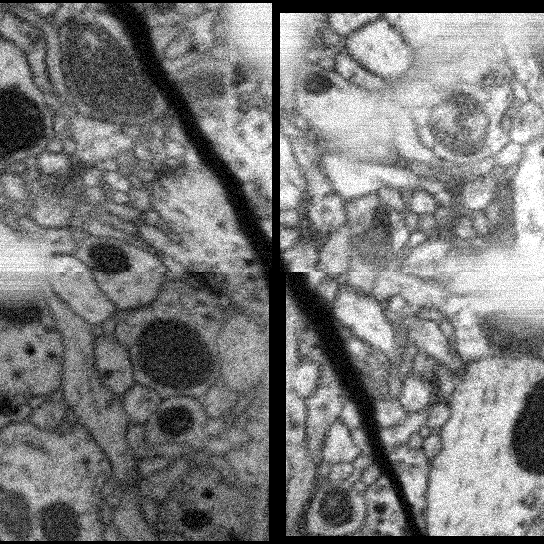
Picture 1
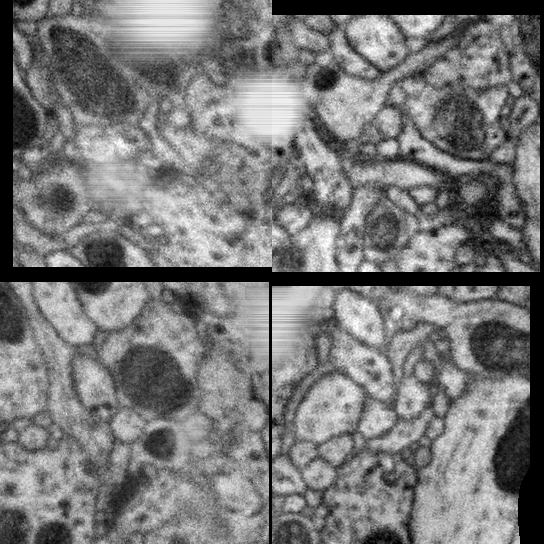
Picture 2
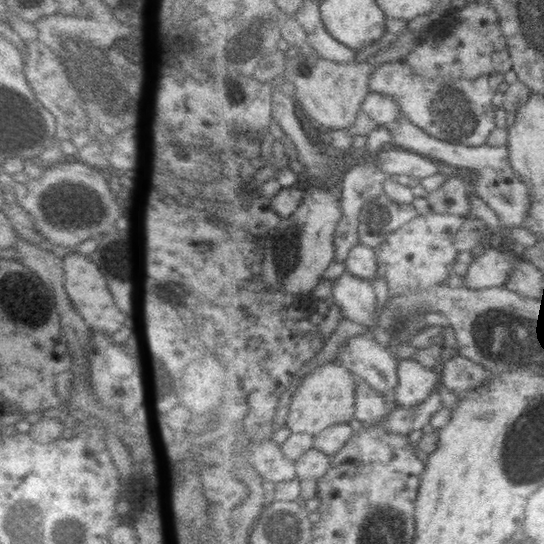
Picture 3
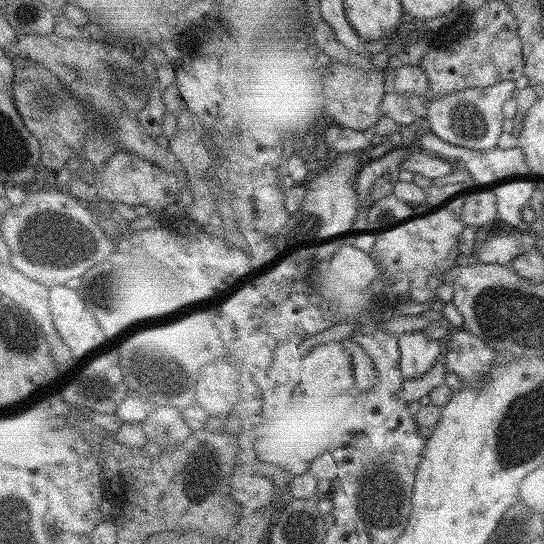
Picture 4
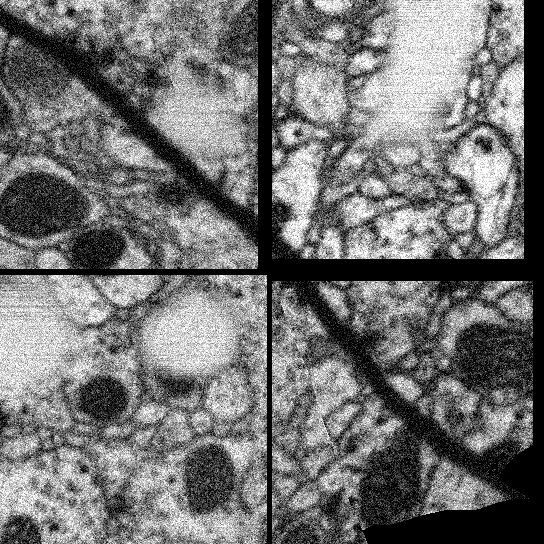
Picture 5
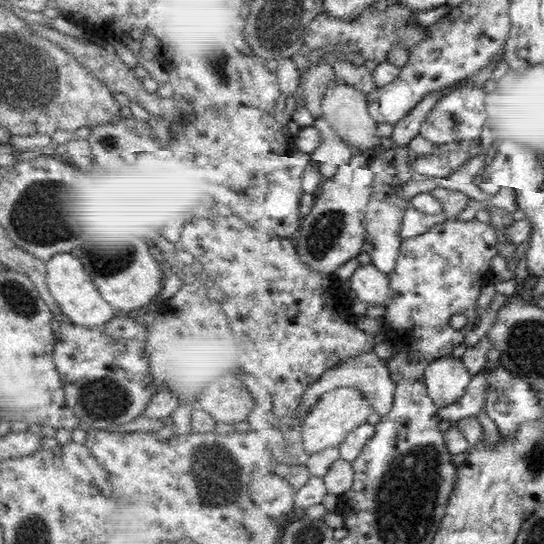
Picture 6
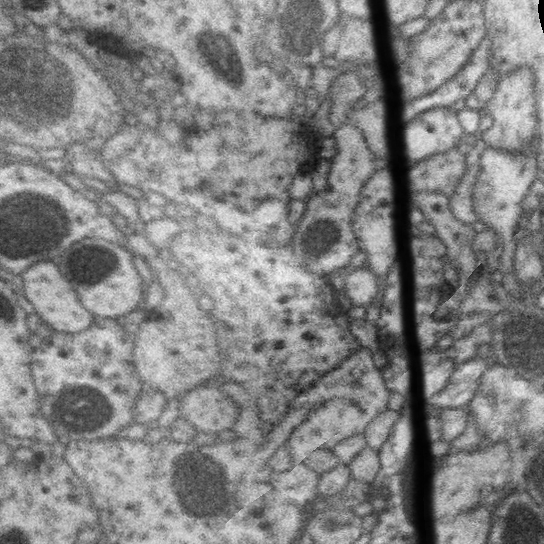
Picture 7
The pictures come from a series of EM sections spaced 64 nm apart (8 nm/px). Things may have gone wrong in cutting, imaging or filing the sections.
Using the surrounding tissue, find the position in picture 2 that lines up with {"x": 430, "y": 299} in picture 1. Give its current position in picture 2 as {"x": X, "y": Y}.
{"x": 427, "y": 307}

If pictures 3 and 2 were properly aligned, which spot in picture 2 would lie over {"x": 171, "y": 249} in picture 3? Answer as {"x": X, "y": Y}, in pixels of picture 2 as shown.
{"x": 203, "y": 244}

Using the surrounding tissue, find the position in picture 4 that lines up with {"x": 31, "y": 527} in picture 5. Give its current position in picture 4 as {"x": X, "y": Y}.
{"x": 25, "y": 510}

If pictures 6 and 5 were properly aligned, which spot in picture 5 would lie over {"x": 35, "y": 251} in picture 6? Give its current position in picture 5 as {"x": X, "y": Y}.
{"x": 22, "y": 246}

